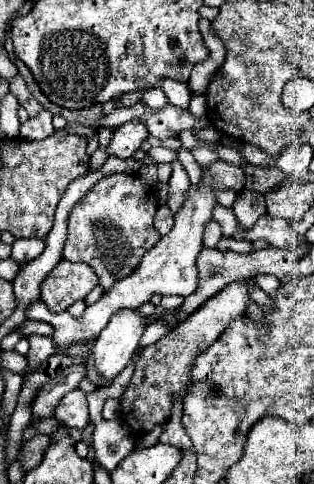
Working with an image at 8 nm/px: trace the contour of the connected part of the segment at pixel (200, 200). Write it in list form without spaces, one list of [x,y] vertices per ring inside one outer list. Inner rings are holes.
[[[216,159],[204,169],[200,185],[196,185],[196,187],[190,185],[190,189],[186,191],[186,199],[184,199],[182,207],[176,211],[174,227],[156,243],[156,247],[152,247],[142,257],[138,271],[134,271],[132,275],[114,283],[108,293],[104,293],[94,305],[86,307],[86,311],[82,313],[80,319],[74,319],[70,313],[50,313],[42,301],[36,301],[28,309],[28,313],[26,313],[28,319],[50,323],[54,327],[52,339],[56,341],[56,345],[60,349],[64,349],[74,341],[82,341],[82,343],[94,341],[100,335],[100,331],[106,327],[106,323],[110,321],[112,313],[116,313],[118,309],[124,309],[124,307],[140,307],[142,303],[150,301],[152,293],[182,295],[182,297],[190,295],[196,289],[196,283],[198,283],[196,257],[198,257],[198,251],[202,251],[202,247],[204,247],[202,245],[202,233],[204,233],[204,227],[212,221],[214,207],[218,205],[216,193],[224,191],[224,189],[236,191],[236,193],[242,191],[244,189],[244,171],[238,165]]]

